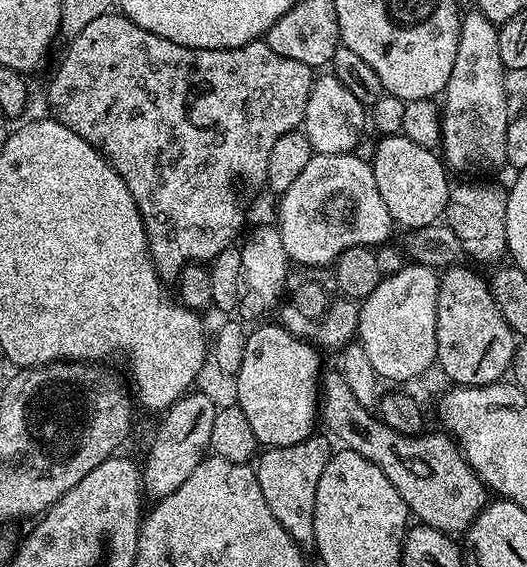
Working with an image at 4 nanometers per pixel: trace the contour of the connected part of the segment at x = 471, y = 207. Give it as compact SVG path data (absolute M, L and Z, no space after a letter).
M464 181L462 185L455 184L449 193L449 203L444 216L447 224L462 243L465 256L478 263L496 262L507 254L507 197L509 192L505 186L488 187L478 185L476 181Z

